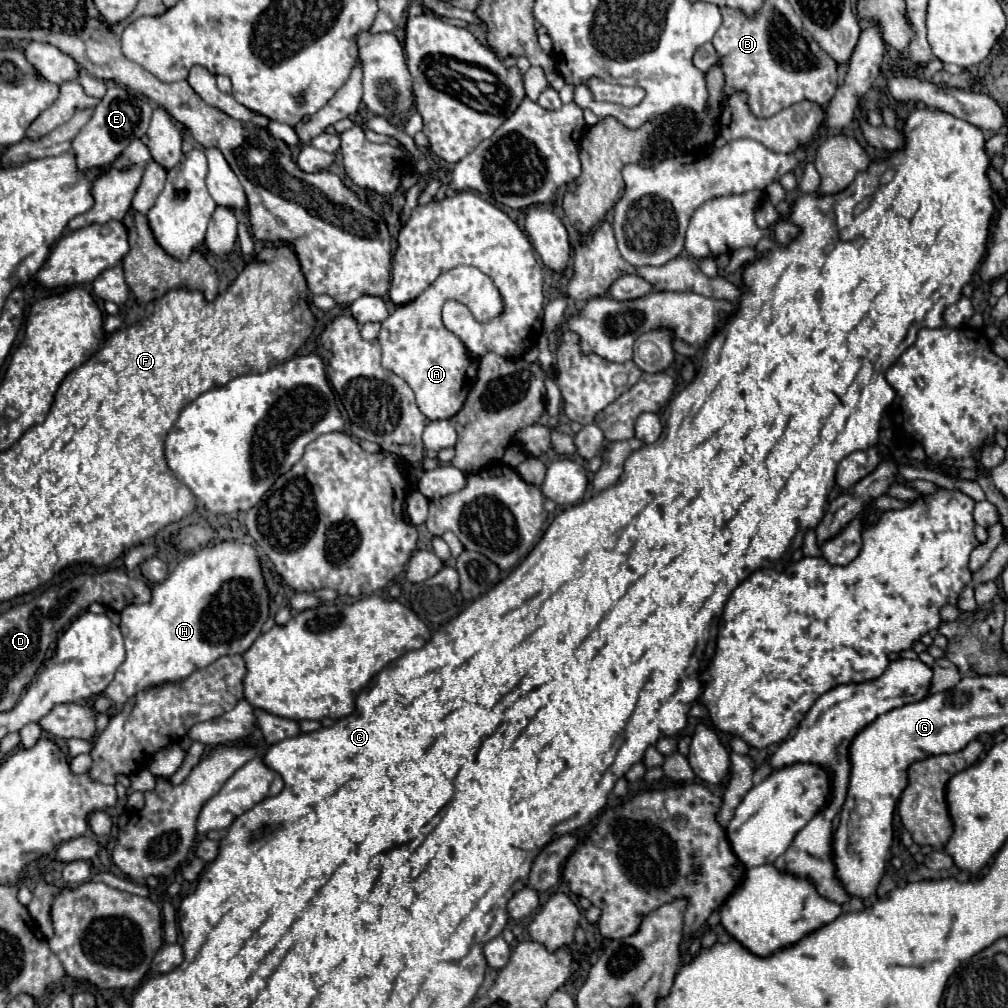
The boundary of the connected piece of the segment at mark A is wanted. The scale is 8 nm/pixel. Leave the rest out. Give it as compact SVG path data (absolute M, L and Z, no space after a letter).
M456 266L436 278L436 282L422 292L414 302L402 304L382 322L378 342L382 346L382 366L408 382L416 394L420 412L430 420L452 418L464 404L464 398L476 380L478 362L470 358L462 342L444 328L440 310L446 300L462 302L479 322L488 322L504 310L504 298L496 292L492 278L484 276L478 268Z

